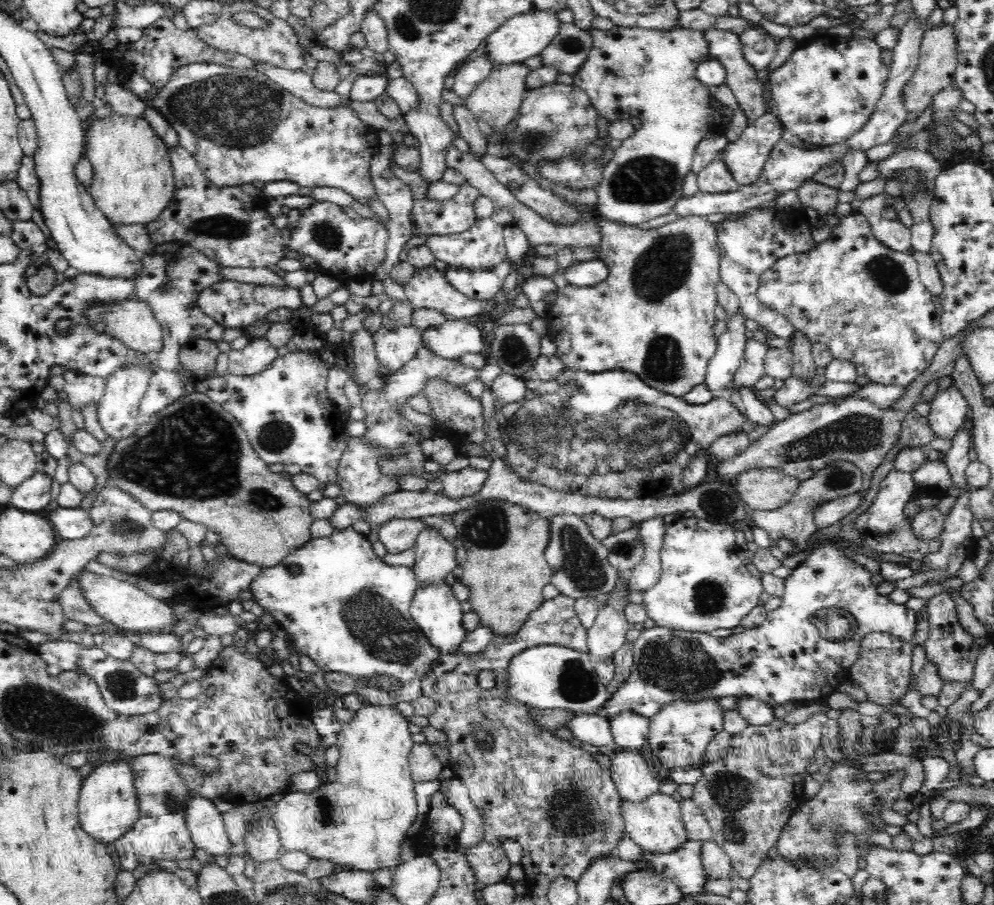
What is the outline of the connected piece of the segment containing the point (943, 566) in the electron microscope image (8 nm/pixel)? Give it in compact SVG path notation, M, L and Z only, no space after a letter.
M963 493L957 496L954 506L950 512L945 516L945 523L943 531L940 533L941 546L937 552L928 554L922 562L925 566L910 578L898 580L896 587L901 590L908 590L914 587L921 587L924 584L929 584L932 581L940 581L941 583L946 580L945 577L954 578L958 576L960 567L964 564L964 560L972 560L976 554L976 539L972 535L972 511L970 511L970 503L968 500L969 493Z

